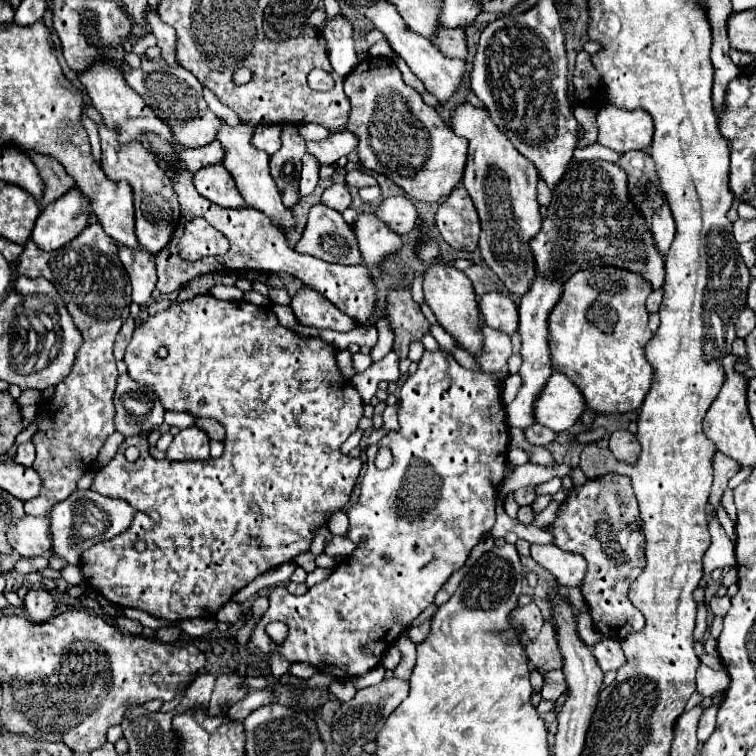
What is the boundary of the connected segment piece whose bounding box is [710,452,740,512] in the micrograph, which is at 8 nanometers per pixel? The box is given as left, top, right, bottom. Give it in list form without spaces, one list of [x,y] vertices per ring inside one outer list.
[[[716,452],[714,458],[712,458],[712,468],[714,468],[714,486],[712,486],[712,494],[710,494],[710,504],[714,506],[714,512],[716,512],[728,480],[740,470],[740,466],[736,466],[736,462],[726,458],[724,454]]]

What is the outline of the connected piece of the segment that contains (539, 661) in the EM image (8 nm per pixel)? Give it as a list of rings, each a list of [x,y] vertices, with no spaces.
[[[546,622],[542,626],[536,640],[526,642],[526,654],[528,654],[530,664],[536,670],[550,672],[550,670],[562,668],[562,656],[560,656],[560,650],[556,646],[556,634],[554,634],[552,622]]]

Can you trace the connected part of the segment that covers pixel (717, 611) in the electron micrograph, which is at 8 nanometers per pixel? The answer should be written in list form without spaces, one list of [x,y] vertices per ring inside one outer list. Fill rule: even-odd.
[[[714,596],[710,602],[708,602],[708,608],[714,612],[714,616],[724,616],[730,608],[730,598],[728,596]]]

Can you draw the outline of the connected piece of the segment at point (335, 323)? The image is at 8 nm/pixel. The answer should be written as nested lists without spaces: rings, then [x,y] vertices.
[[[312,288],[300,290],[292,298],[290,306],[292,306],[296,320],[306,328],[348,332],[356,326],[356,322],[350,316],[340,312],[336,306],[332,306],[332,302],[322,298],[322,294],[318,294]]]

